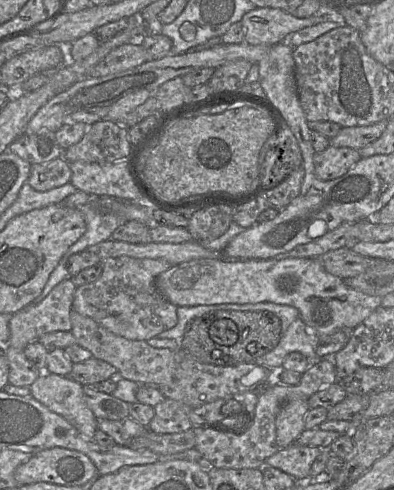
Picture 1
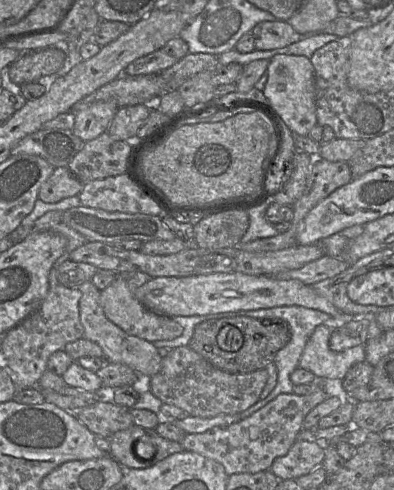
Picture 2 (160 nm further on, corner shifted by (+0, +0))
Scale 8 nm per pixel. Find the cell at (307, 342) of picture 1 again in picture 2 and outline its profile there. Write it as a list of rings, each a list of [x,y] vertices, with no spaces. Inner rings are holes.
[[[321,324],[310,336],[299,361],[299,367],[312,372],[316,379],[344,379],[348,370],[355,364],[365,361],[365,347],[358,345],[341,352],[334,352],[329,347],[333,326]]]

